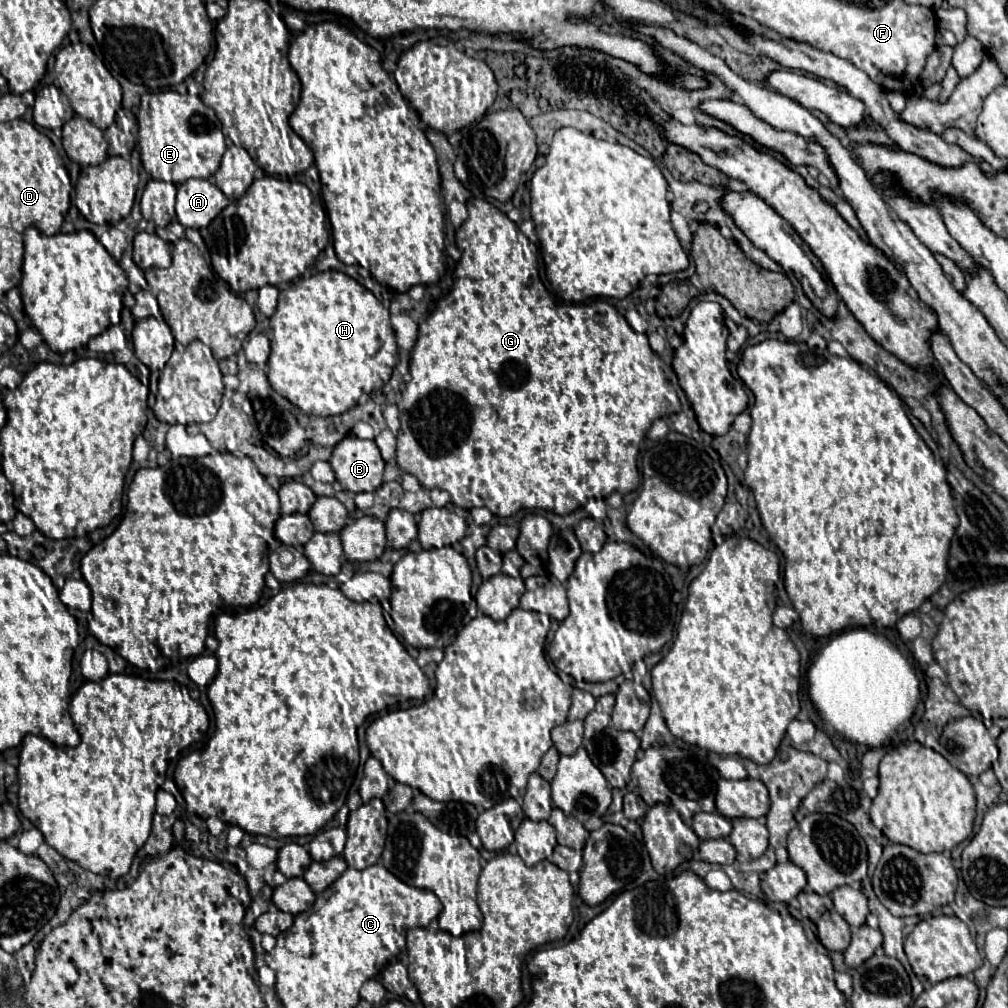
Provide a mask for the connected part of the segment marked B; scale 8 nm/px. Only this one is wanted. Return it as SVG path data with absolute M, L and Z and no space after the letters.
M347 435L341 439L329 459L335 479L351 493L375 491L383 483L383 457L375 441L363 441Z

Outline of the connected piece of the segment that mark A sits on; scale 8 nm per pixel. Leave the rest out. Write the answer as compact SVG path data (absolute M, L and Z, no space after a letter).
M189 179L177 185L177 219L183 227L207 227L225 207L229 199L207 179Z

